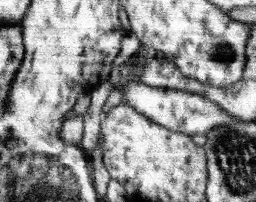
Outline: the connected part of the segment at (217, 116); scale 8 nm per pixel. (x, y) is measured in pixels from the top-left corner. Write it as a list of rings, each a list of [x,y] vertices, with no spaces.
[[[132,79],[124,80],[119,86],[124,90],[123,99],[138,113],[145,114],[150,121],[157,122],[158,125],[166,129],[178,131],[189,136],[194,134],[205,136],[206,132],[210,132],[212,128],[239,121],[236,117],[232,117],[230,113],[222,111],[221,106],[218,106],[216,102],[210,102],[208,98],[199,97],[198,93],[157,88],[134,82]]]

